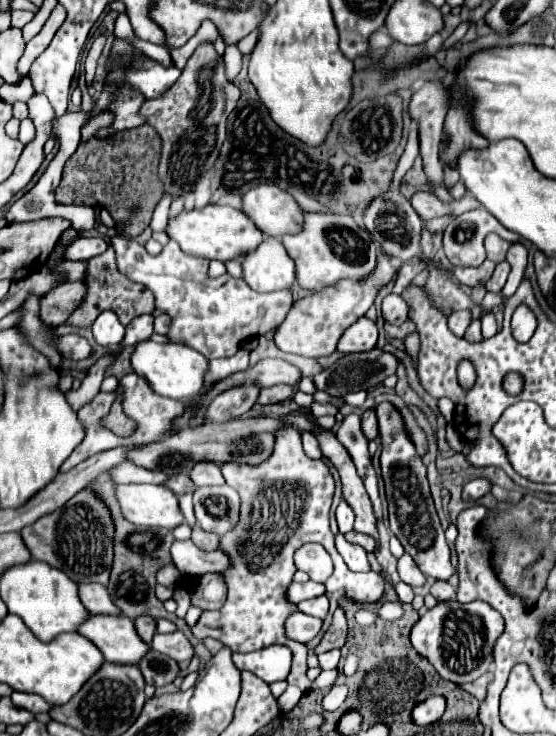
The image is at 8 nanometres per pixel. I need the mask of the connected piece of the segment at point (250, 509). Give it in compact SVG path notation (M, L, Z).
M281 426L277 428L275 436L275 448L265 460L265 464L257 464L257 468L249 468L249 464L221 464L219 466L223 472L225 482L235 488L241 496L241 516L237 520L237 528L229 530L225 536L219 536L219 548L229 556L229 568L221 572L225 584L227 584L227 602L221 610L215 612L203 612L199 622L193 626L193 636L195 638L217 638L225 646L229 646L233 652L253 652L261 650L273 644L283 644L293 652L293 664L289 672L289 684L299 686L301 690L311 688L311 680L307 678L307 648L305 644L293 642L285 636L285 618L297 610L295 604L289 604L287 598L283 596L293 574L295 574L295 564L293 564L293 552L307 544L307 542L319 542L330 554L335 562L335 570L331 578L327 580L327 590L341 590L349 598L357 602L377 602L383 594L383 580L377 572L365 572L359 574L351 572L345 564L343 558L337 554L335 548L335 536L329 530L329 508L331 508L331 498L335 490L335 480L331 476L329 466L323 460L311 460L301 446L301 432L293 426Z

